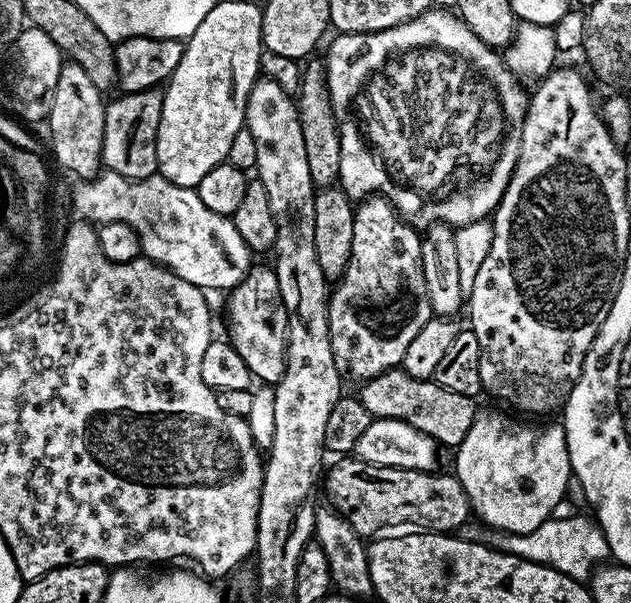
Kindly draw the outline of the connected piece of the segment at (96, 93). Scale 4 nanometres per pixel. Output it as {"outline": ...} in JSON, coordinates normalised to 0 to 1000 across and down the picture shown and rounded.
{"outline":[[[103,100],[92,118],[92,144],[86,144],[86,177],[79,177],[79,191],[73,197],[73,209],[82,219],[82,254],[89,267],[101,280],[109,280],[120,297],[144,297],[162,280],[162,217],[165,216],[166,156],[149,136],[143,124],[130,118],[130,111],[114,100]]]}

